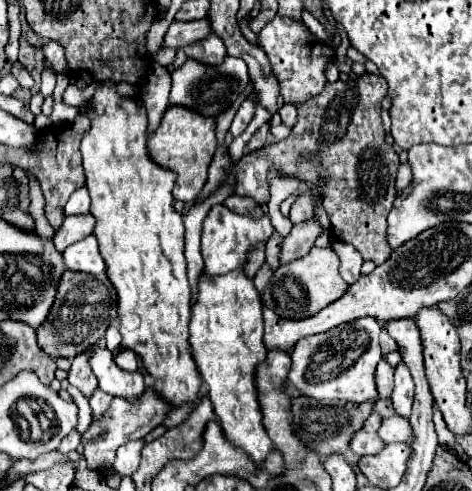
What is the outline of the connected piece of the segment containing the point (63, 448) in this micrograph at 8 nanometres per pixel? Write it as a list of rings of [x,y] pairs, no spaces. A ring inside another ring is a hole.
[[[72,431],[72,433],[68,433],[68,437],[64,437],[64,441],[60,443],[58,451],[60,453],[68,453],[68,451],[74,451],[78,445],[80,445],[80,433]]]

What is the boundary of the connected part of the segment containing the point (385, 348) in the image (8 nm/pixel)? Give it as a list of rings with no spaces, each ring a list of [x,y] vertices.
[[[382,329],[379,339],[380,347],[382,347],[382,355],[388,355],[388,353],[392,353],[392,351],[396,351],[396,349],[398,349],[396,341],[388,335],[388,331],[386,331],[386,329]]]

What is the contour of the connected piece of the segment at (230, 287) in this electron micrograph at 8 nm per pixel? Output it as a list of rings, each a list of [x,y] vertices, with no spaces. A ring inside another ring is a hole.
[[[236,267],[234,271],[226,275],[216,275],[208,277],[206,273],[200,275],[198,279],[198,295],[196,301],[190,309],[190,351],[196,361],[196,367],[202,375],[202,379],[208,385],[208,393],[214,405],[214,413],[218,415],[220,427],[224,427],[224,433],[228,441],[232,441],[236,447],[246,451],[256,463],[262,463],[266,453],[272,451],[272,441],[266,435],[266,429],[262,425],[262,411],[258,405],[258,395],[256,395],[256,365],[264,361],[264,355],[268,349],[262,343],[264,335],[264,321],[262,321],[262,299],[260,293],[256,291],[254,283],[250,277],[246,277],[244,267]]]

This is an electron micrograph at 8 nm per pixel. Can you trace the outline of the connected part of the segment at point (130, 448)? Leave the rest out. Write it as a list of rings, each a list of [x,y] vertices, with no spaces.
[[[128,441],[128,445],[122,445],[116,453],[116,461],[114,461],[114,471],[120,475],[130,475],[134,473],[136,467],[136,459],[140,455],[144,447],[144,441]]]

